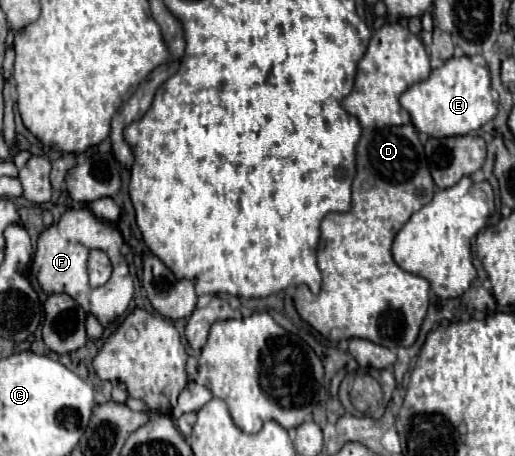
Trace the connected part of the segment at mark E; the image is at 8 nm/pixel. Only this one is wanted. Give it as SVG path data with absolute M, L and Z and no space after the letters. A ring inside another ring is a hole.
M469 56L445 60L445 64L433 70L427 80L407 88L399 102L411 114L413 126L433 138L463 136L475 132L497 114L497 104L491 98L489 72L485 66L473 64Z

